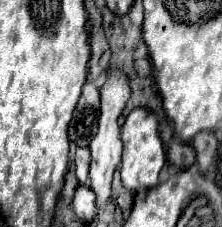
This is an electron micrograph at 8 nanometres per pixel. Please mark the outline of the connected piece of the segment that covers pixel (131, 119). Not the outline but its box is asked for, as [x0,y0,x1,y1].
[121,108,165,192]

